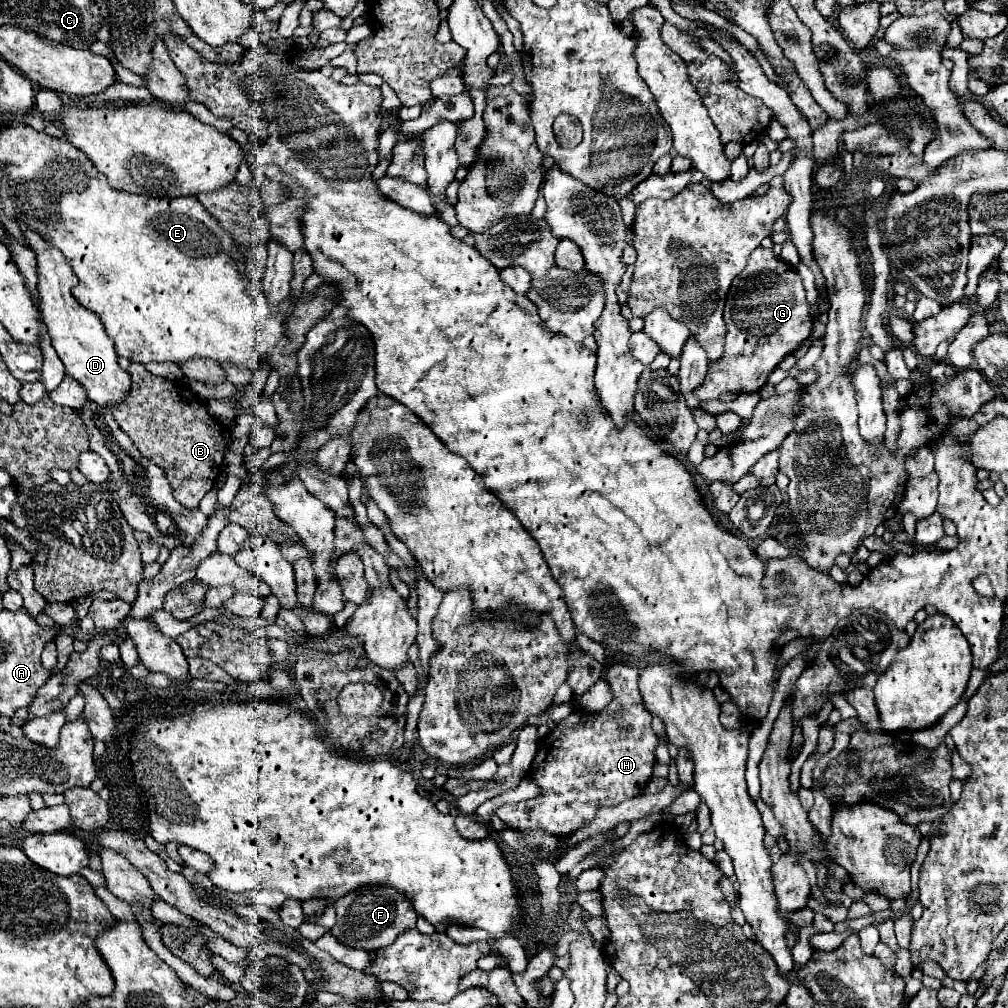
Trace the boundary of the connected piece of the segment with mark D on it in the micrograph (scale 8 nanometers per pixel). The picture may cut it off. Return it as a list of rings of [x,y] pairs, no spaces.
[[[20,223],[20,231],[24,235],[24,241],[30,245],[30,249],[36,255],[36,269],[38,269],[36,275],[38,275],[38,297],[40,297],[42,321],[52,339],[52,347],[56,349],[58,357],[62,359],[66,367],[66,373],[70,373],[74,379],[78,379],[86,387],[88,399],[100,405],[116,403],[128,393],[132,381],[130,381],[130,375],[116,361],[118,355],[112,347],[112,339],[108,339],[98,315],[92,315],[92,311],[80,307],[80,303],[74,299],[72,287],[76,283],[76,275],[72,273],[64,255],[60,255],[60,251],[56,251],[52,245],[44,243],[40,235],[24,227],[22,223]]]

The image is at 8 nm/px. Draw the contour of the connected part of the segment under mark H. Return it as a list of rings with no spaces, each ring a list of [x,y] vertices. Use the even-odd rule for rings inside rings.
[[[610,665],[604,677],[614,693],[612,703],[600,713],[576,711],[540,739],[540,747],[530,767],[530,777],[540,785],[542,795],[500,807],[496,815],[504,823],[514,829],[540,827],[554,835],[566,835],[590,821],[598,805],[618,805],[646,789],[656,763],[654,747],[658,745],[658,737],[650,727],[652,713],[640,699],[638,675],[640,671],[636,665]],[[614,711],[622,711],[622,717],[612,719],[610,713]],[[622,725],[628,725],[630,731],[622,733]]]

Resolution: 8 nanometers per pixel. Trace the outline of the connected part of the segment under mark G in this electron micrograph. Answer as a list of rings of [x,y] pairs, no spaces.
[[[758,247],[750,259],[744,271],[734,279],[732,289],[728,291],[726,309],[724,309],[724,321],[726,321],[726,349],[724,355],[716,363],[708,363],[708,375],[704,377],[702,387],[696,387],[696,399],[708,401],[718,399],[720,393],[754,393],[762,389],[768,381],[770,371],[790,353],[794,353],[810,335],[812,331],[812,317],[810,317],[810,305],[804,297],[802,279],[796,273],[792,265],[788,265],[784,259],[778,259],[770,249]]]

